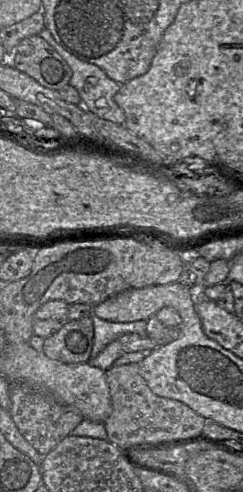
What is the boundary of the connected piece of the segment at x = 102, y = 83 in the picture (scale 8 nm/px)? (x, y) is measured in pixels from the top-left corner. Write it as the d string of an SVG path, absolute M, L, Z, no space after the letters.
M44 28L40 37L47 41L68 63L72 70L69 84L76 88L82 105L98 117L124 125L124 111L115 102L114 96L122 86L111 79L97 65L80 60L58 43L51 32Z

